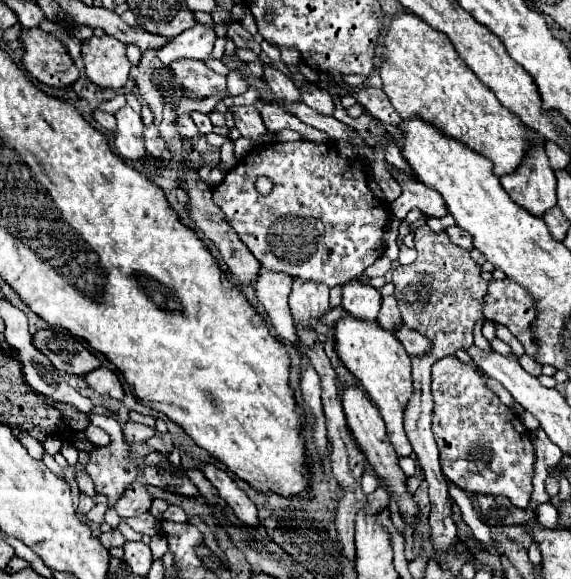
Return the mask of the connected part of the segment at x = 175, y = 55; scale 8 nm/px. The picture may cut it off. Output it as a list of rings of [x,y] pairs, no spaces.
[[[196,24],[194,28],[182,32],[180,36],[172,38],[158,50],[158,58],[162,64],[172,64],[180,58],[196,58],[196,60],[208,60],[214,48],[216,34],[214,30]]]

